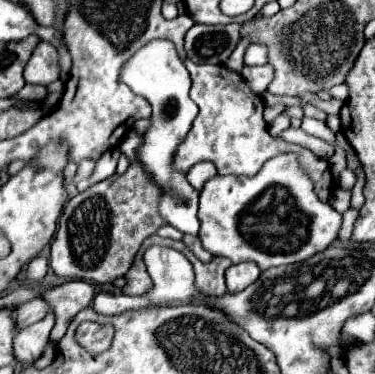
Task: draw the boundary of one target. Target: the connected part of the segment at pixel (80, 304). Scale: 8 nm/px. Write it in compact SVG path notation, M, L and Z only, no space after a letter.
M83 280L65 282L57 288L43 292L43 298L51 304L57 320L51 330L51 338L63 338L69 322L93 302L93 296L95 296L93 286Z

